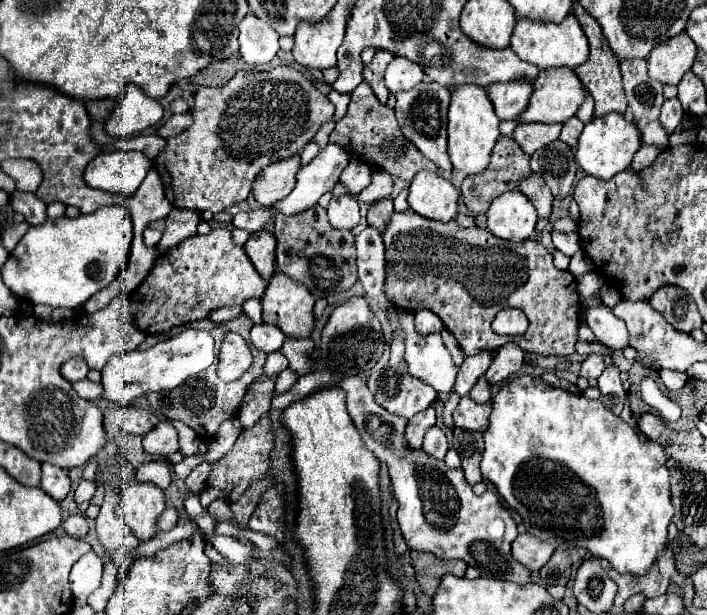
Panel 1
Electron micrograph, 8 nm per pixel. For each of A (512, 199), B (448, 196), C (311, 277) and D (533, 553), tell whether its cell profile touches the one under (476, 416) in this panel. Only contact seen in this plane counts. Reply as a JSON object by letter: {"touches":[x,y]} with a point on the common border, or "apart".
{"A":"apart","B":"apart","C":"apart","D":"apart"}

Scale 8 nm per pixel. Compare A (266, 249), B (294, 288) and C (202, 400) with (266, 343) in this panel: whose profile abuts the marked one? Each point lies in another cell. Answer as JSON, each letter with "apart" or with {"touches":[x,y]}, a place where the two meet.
{"A":"apart","B":{"touches":[276,326]},"C":{"touches":[258,348]}}

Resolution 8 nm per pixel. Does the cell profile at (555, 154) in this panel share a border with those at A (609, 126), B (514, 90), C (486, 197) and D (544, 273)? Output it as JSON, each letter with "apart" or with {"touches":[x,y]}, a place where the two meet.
{"A":{"touches":[575,159]},"B":"apart","C":{"touches":[529,165]},"D":"apart"}

